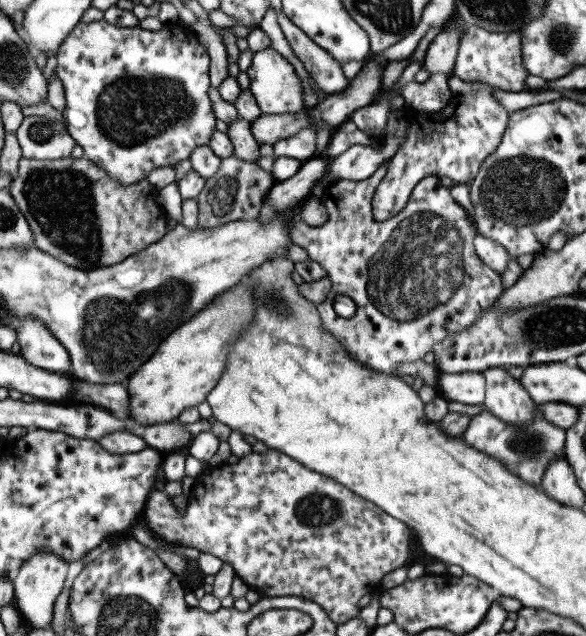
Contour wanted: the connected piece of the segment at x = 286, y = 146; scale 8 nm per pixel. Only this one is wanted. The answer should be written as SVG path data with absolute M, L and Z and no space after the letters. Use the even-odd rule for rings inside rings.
M303 127L293 136L278 140L272 144L274 157L285 156L302 162L315 155L315 131L313 127Z

